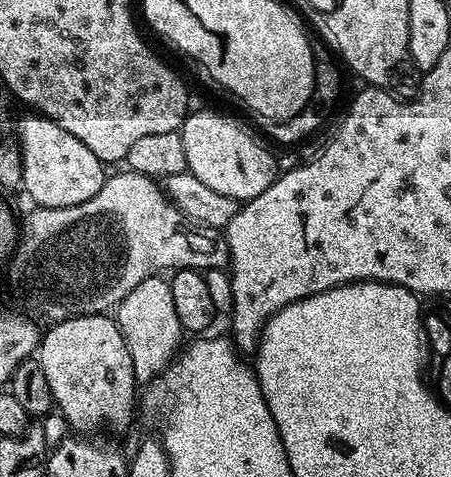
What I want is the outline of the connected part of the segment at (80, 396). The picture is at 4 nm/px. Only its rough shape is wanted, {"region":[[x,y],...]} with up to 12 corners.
{"region":[[110,315],[52,323],[35,357],[74,431],[128,428],[139,383]]}

